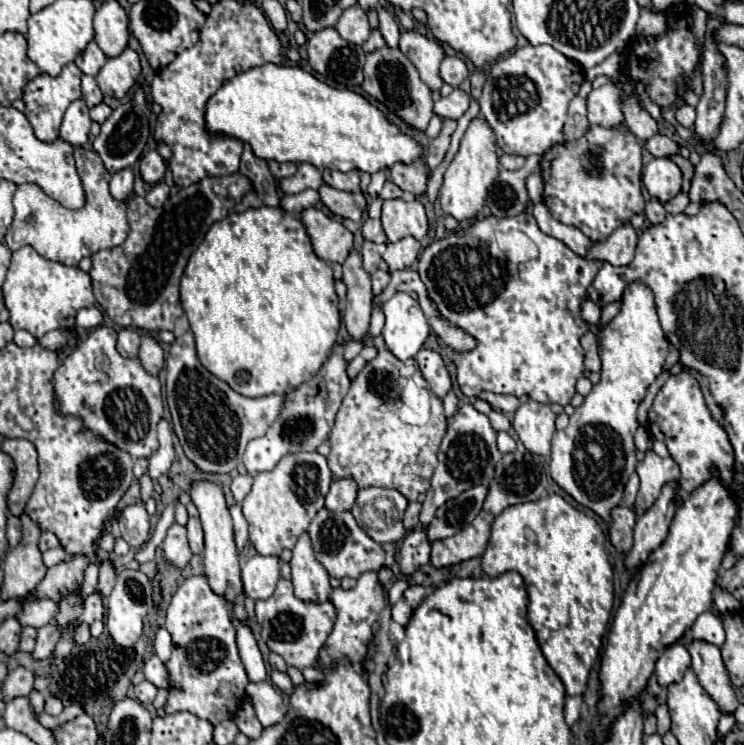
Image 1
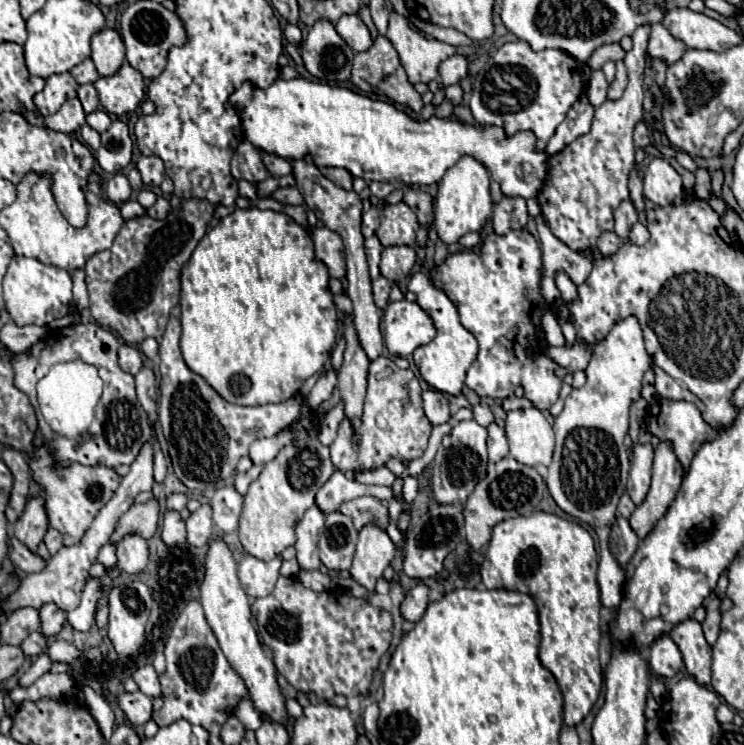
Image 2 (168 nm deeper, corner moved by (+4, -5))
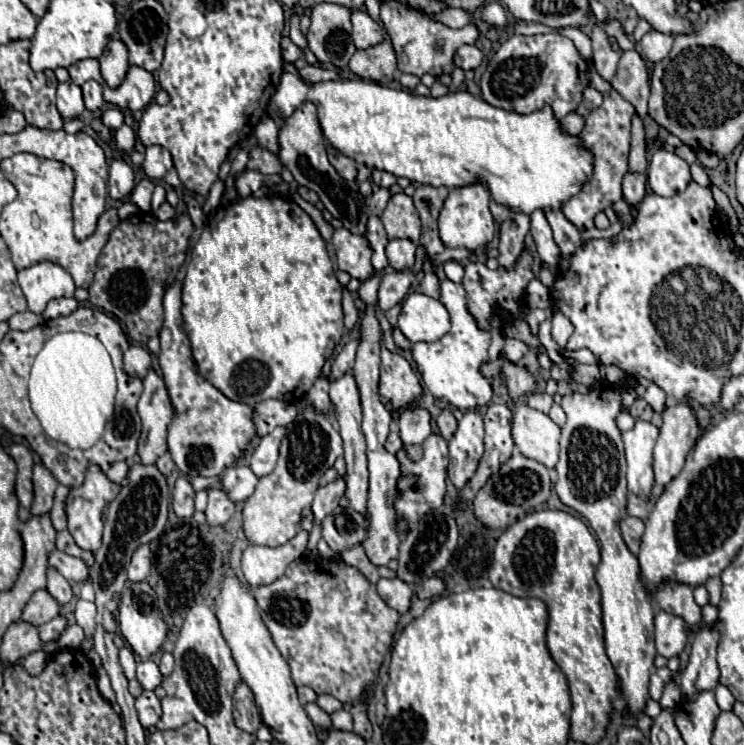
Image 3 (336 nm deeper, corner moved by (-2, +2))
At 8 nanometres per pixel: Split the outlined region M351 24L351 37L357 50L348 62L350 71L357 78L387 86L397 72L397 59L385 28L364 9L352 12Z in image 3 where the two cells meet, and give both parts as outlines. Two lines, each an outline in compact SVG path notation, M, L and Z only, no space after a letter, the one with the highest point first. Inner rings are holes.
M364 9L352 12L351 24L353 31L351 37L357 49L367 49L379 45L386 38L385 28L368 15Z
M384 38L382 43L374 47L357 49L352 54L348 67L357 78L387 86L397 72L396 54L389 44L389 38Z

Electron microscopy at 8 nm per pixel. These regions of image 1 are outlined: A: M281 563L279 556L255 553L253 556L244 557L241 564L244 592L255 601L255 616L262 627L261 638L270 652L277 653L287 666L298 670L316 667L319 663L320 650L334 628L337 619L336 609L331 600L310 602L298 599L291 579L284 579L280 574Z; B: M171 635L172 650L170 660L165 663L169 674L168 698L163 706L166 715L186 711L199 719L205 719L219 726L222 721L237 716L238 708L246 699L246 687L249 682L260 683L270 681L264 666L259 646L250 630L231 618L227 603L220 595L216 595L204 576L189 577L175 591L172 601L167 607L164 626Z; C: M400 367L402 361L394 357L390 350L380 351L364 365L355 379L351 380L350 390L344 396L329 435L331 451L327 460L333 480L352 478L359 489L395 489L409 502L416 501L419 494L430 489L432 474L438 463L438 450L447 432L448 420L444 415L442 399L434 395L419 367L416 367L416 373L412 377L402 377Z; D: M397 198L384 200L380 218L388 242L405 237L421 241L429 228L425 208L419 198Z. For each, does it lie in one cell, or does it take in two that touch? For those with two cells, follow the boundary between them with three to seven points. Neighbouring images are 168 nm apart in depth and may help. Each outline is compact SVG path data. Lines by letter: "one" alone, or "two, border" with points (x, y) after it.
A: two, border (280, 575), (269, 597), (258, 599), (255, 602)
B: two, border (232, 619), (231, 623), (236, 633), (238, 653), (249, 681)
C: one
D: one

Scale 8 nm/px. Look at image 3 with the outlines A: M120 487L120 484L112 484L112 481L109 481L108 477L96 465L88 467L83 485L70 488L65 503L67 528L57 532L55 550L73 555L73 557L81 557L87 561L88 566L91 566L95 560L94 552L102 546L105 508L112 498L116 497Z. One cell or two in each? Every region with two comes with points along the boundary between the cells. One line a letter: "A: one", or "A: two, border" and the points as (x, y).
A: two, border (67, 527), (71, 537), (81, 548), (85, 551), (93, 552)

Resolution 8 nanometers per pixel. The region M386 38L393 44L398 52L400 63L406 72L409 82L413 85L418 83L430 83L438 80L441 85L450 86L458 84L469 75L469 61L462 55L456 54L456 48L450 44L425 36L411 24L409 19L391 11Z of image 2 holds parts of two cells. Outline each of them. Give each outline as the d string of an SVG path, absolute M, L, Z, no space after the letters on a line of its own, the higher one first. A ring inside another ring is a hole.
M391 11L389 14L389 25L386 33L386 38L393 44L394 49L398 52L400 63L406 72L409 82L413 85L418 83L430 83L431 80L438 80L438 68L440 63L446 60L446 57L453 56L457 51L456 48L450 44L440 42L439 40L425 36L420 33L418 29L411 24L409 19Z
M456 53L446 57L446 60L442 61L438 68L438 81L444 87L460 83L469 75L469 64L467 59Z

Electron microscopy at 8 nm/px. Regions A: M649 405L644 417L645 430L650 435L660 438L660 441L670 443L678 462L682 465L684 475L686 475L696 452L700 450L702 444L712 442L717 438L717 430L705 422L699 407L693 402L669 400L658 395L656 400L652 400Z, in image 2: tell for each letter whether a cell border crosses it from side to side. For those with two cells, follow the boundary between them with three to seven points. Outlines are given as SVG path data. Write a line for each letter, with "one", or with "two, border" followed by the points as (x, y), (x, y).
A: one

